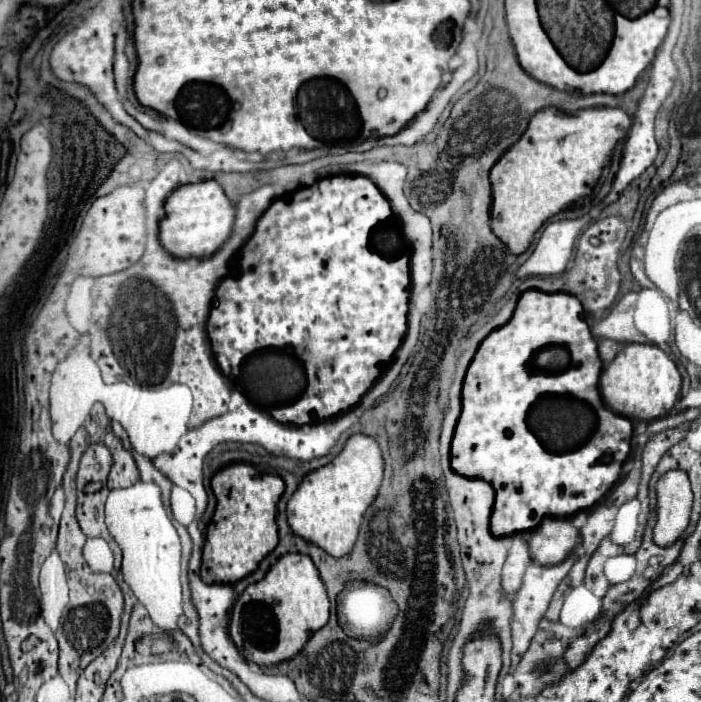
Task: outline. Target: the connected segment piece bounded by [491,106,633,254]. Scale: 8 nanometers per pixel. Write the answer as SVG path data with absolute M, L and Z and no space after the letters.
M553 106L539 110L519 142L491 170L491 230L495 236L513 254L525 252L545 220L591 194L609 154L627 136L631 124L631 116L621 108L585 108L573 114Z

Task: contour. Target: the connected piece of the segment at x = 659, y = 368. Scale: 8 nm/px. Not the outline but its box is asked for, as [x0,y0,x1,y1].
[599,344,681,422]

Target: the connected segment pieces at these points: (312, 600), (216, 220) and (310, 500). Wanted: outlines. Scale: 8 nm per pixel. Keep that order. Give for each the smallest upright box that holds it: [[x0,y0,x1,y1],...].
[[229,554,329,666],[159,180,235,258],[287,434,383,558]]

